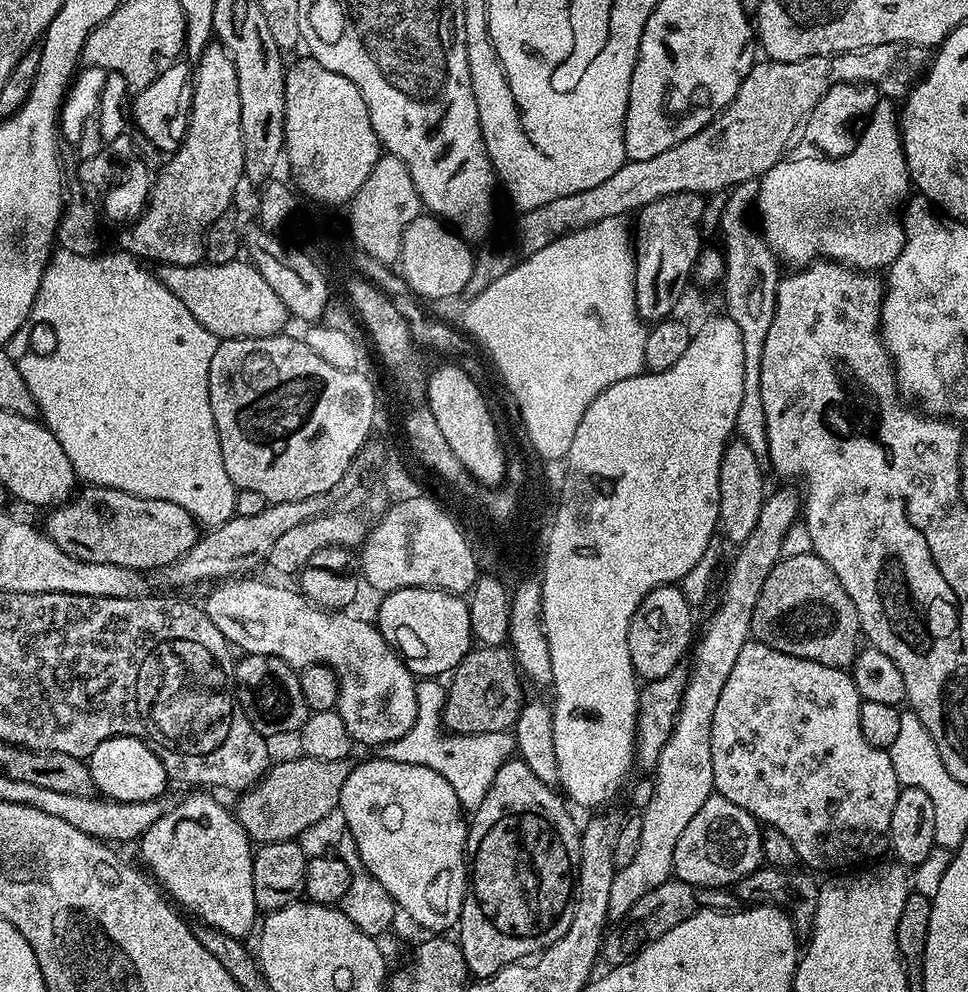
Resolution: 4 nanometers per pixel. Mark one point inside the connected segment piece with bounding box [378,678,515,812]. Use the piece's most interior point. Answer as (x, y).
(469, 762)

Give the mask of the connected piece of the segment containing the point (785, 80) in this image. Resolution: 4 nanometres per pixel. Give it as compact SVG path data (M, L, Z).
M883 43L879 46L863 48L862 51L832 53L830 56L812 55L798 62L778 62L777 60L760 60L752 65L750 73L743 79L738 94L734 96L727 107L711 120L702 131L684 139L674 147L664 150L653 158L625 161L610 178L590 190L578 194L556 198L534 210L521 213L516 224L521 253L537 252L550 241L567 232L575 231L586 225L601 221L602 218L624 216L628 211L639 211L652 201L672 193L698 192L709 194L718 190L731 189L744 181L755 180L783 159L785 148L790 140L790 134L804 122L812 109L822 99L834 83L866 83L878 88L879 93L890 100L907 97L913 85L922 76L931 63L931 51L916 44Z

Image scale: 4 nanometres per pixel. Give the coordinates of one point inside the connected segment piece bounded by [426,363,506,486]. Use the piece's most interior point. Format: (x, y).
(460, 409)

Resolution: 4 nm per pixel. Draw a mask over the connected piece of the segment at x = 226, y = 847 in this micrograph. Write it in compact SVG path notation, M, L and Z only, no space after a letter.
M207 791L189 792L192 793L185 800L178 801L173 808L171 805L164 811L162 818L158 818L158 822L154 822L154 826L150 826L150 830L146 830L140 837L138 847L144 855L145 862L148 863L147 871L151 879L185 913L193 912L204 926L237 938L247 937L247 932L252 927L253 931L258 924L258 909L254 902L252 885L253 841L248 839L246 830L236 821L235 815L229 809L227 812L214 797L207 796Z

